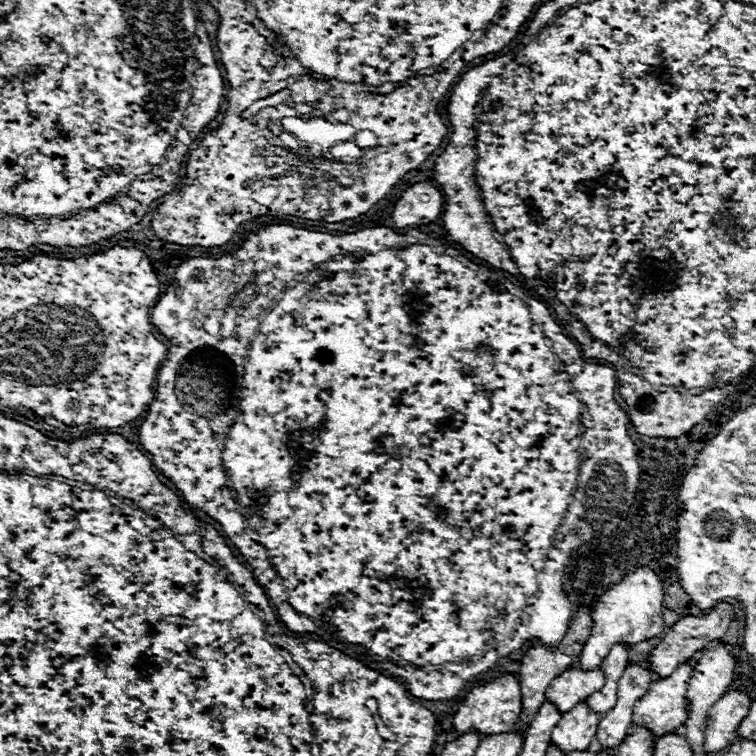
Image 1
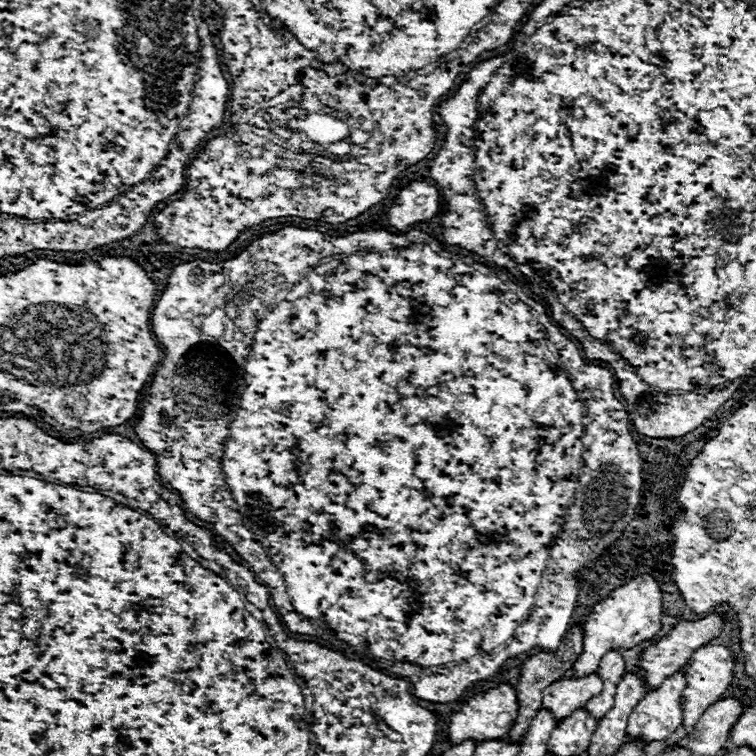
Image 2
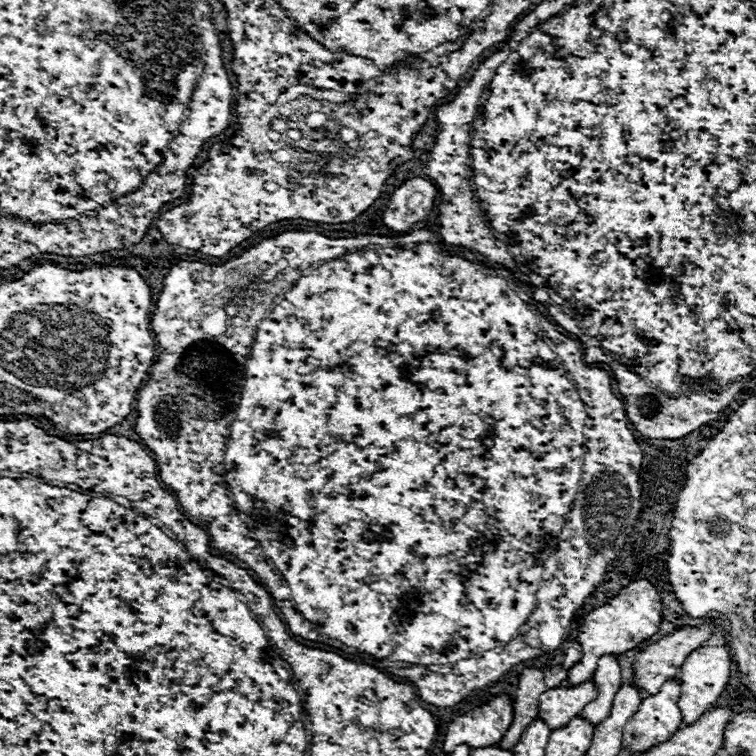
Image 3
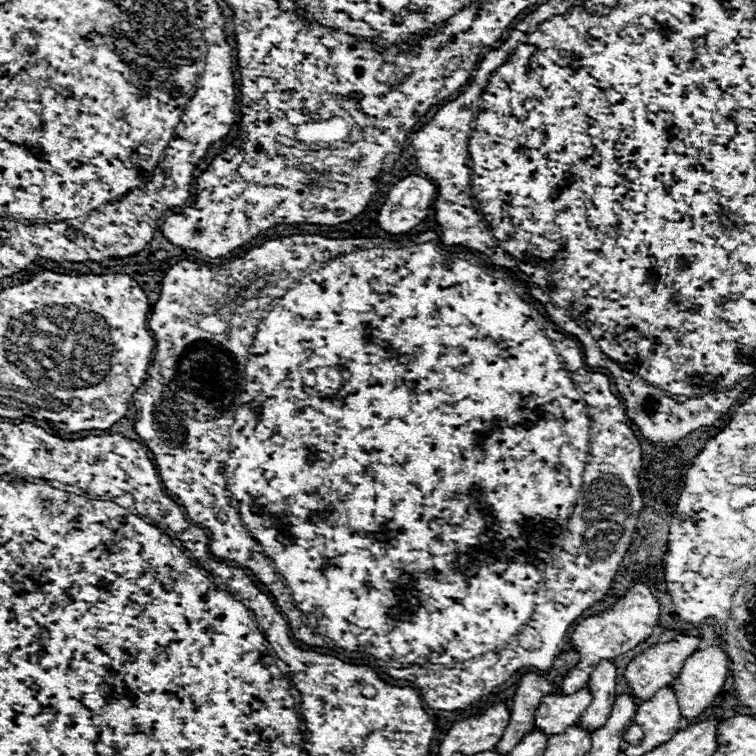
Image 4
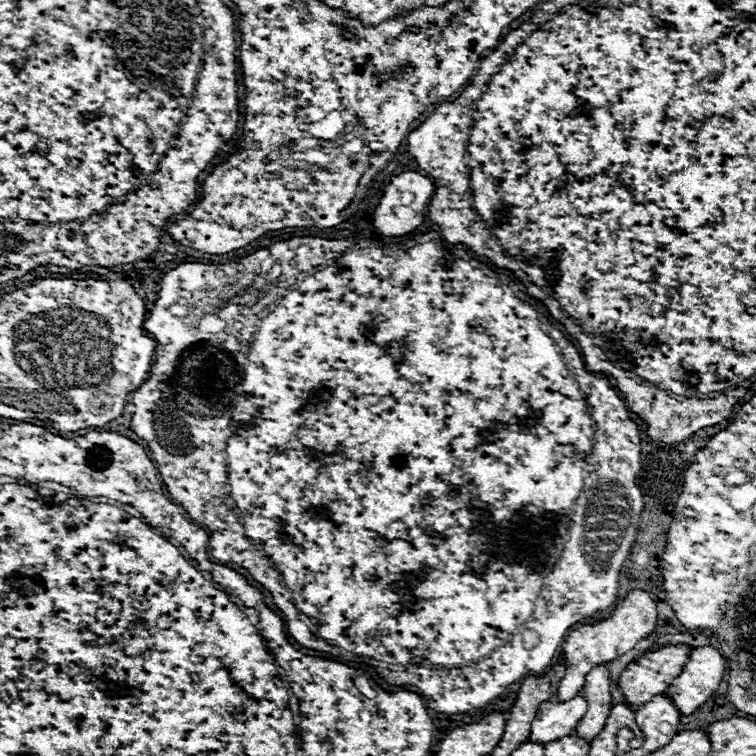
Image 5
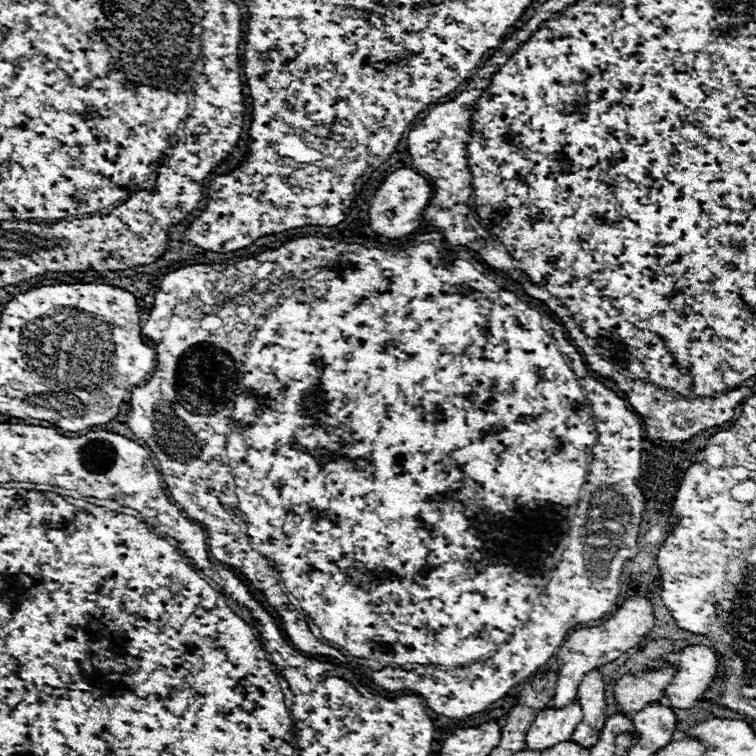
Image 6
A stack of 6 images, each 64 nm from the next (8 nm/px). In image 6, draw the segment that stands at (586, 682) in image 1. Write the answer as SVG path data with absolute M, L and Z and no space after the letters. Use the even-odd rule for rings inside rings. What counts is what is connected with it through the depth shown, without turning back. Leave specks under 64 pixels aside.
M574 702L562 710L544 708L536 716L536 720L532 722L532 726L526 734L526 748L542 752L546 748L552 748L554 744L568 742L570 734L574 732L574 728L578 726L580 720L582 720L582 710L580 710L578 702Z

